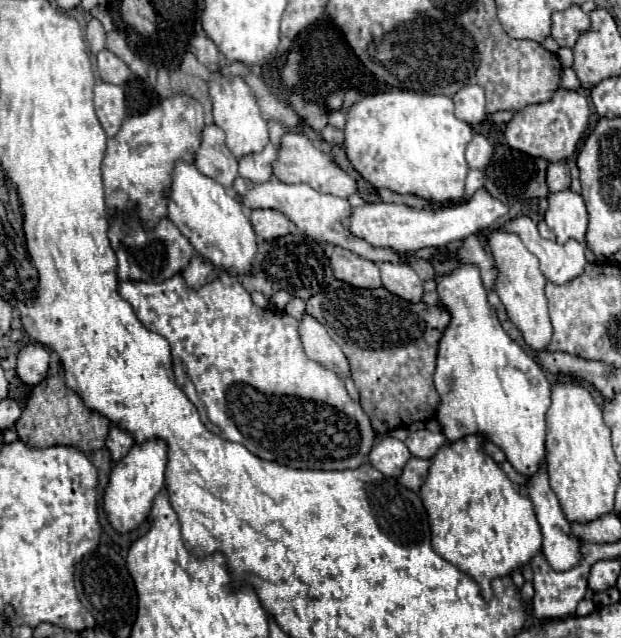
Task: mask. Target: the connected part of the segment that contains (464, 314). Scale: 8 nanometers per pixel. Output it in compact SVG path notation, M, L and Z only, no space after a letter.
M459 263L459 265L457 265L455 269L451 269L445 277L439 277L439 279L437 279L437 293L439 293L439 305L443 305L443 307L449 311L449 315L451 315L451 323L447 325L447 329L445 329L445 333L443 333L441 341L439 341L437 371L435 371L435 387L437 387L437 393L439 393L439 397L441 397L441 405L439 405L439 411L437 411L437 419L439 419L439 423L443 425L445 437L447 437L449 441L457 441L457 439L461 439L461 437L465 437L465 435L469 435L469 433L483 433L489 441L493 441L497 447L503 449L503 453L507 455L507 461L509 461L517 471L527 473L527 475L533 475L533 473L539 469L541 461L545 459L545 413L547 413L547 409L549 409L549 405L551 405L551 401L549 401L551 383L549 383L545 371L543 371L543 369L539 367L539 363L525 351L525 347L521 347L519 343L515 343L515 341L507 335L507 331L501 327L501 323L499 323L499 319L497 319L495 307L491 307L489 301L487 301L487 291L485 291L485 285L483 285L483 281L481 281L481 271L477 269L477 265L473 265L473 263Z

